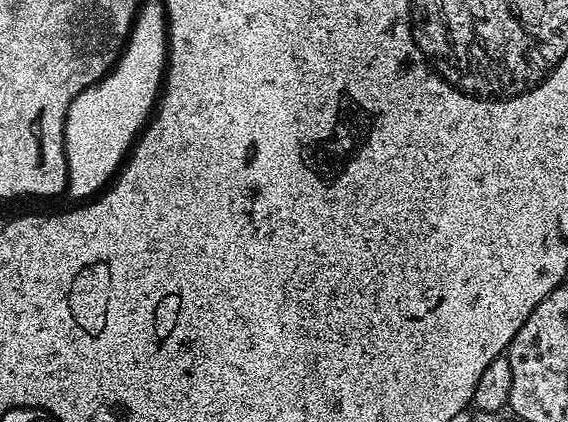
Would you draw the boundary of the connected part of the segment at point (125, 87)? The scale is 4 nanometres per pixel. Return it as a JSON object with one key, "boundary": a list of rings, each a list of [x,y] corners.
{"boundary":[[[130,47],[123,48],[122,54],[118,57],[118,64],[106,76],[99,79],[97,83],[89,85],[84,91],[80,91],[80,95],[76,95],[76,99],[72,99],[72,103],[68,107],[66,130],[64,131],[64,139],[66,140],[66,193],[69,196],[78,197],[74,199],[93,198],[95,195],[101,194],[109,186],[112,178],[119,172],[120,166],[125,162],[136,138],[141,134],[144,126],[147,124],[148,118],[155,112],[156,102],[159,100],[160,90],[164,85],[166,66],[162,63],[159,63],[159,65],[126,65],[133,57],[134,53],[130,50]]]}

